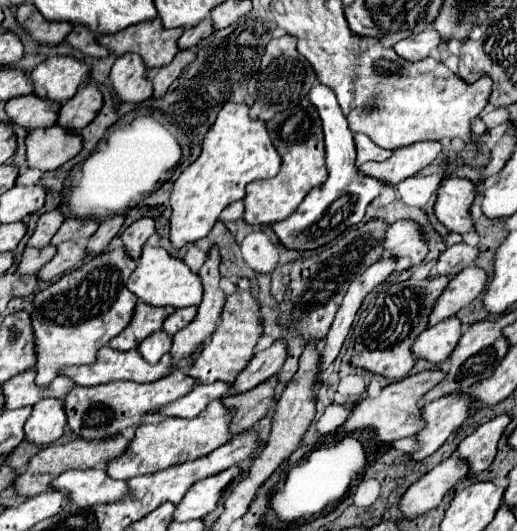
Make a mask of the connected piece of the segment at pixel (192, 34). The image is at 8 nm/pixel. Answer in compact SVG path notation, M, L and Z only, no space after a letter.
M208 18L206 22L200 22L200 24L194 26L194 28L186 28L184 34L182 34L180 40L178 40L178 48L180 48L180 50L188 50L188 48L196 46L202 38L206 38L206 36L212 34L214 28L210 28L210 26L212 26L212 20Z

